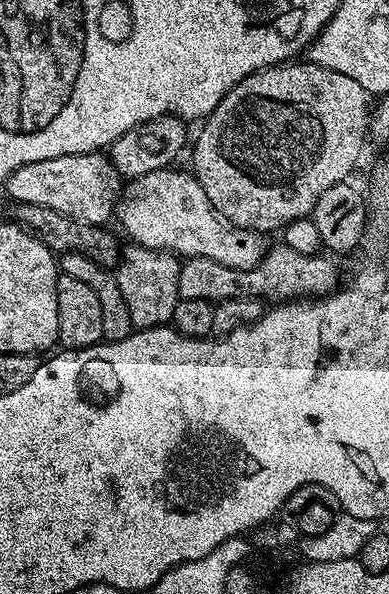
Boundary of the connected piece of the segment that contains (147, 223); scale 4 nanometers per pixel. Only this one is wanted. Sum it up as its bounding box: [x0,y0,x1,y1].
[115,169,271,271]

